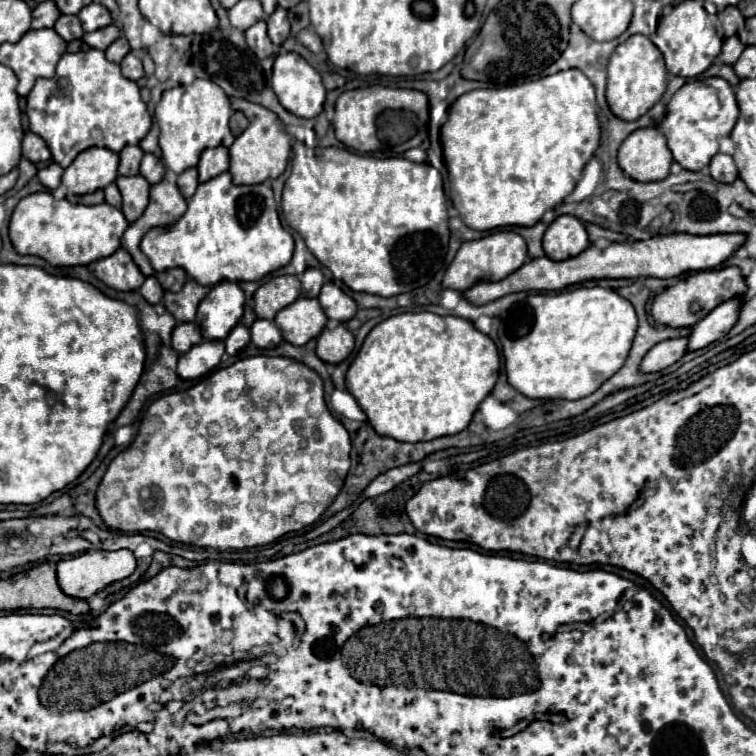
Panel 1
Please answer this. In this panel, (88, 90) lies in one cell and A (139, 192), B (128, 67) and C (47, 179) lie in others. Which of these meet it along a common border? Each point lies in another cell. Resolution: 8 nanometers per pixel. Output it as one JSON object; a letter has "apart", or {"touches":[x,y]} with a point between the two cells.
{"A":"apart","B":{"touches":[125,76]},"C":{"touches":[58,164]}}

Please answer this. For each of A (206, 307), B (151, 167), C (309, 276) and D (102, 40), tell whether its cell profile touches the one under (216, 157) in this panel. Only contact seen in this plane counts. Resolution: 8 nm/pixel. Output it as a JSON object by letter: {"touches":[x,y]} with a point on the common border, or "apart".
{"A":"apart","B":"apart","C":"apart","D":"apart"}

